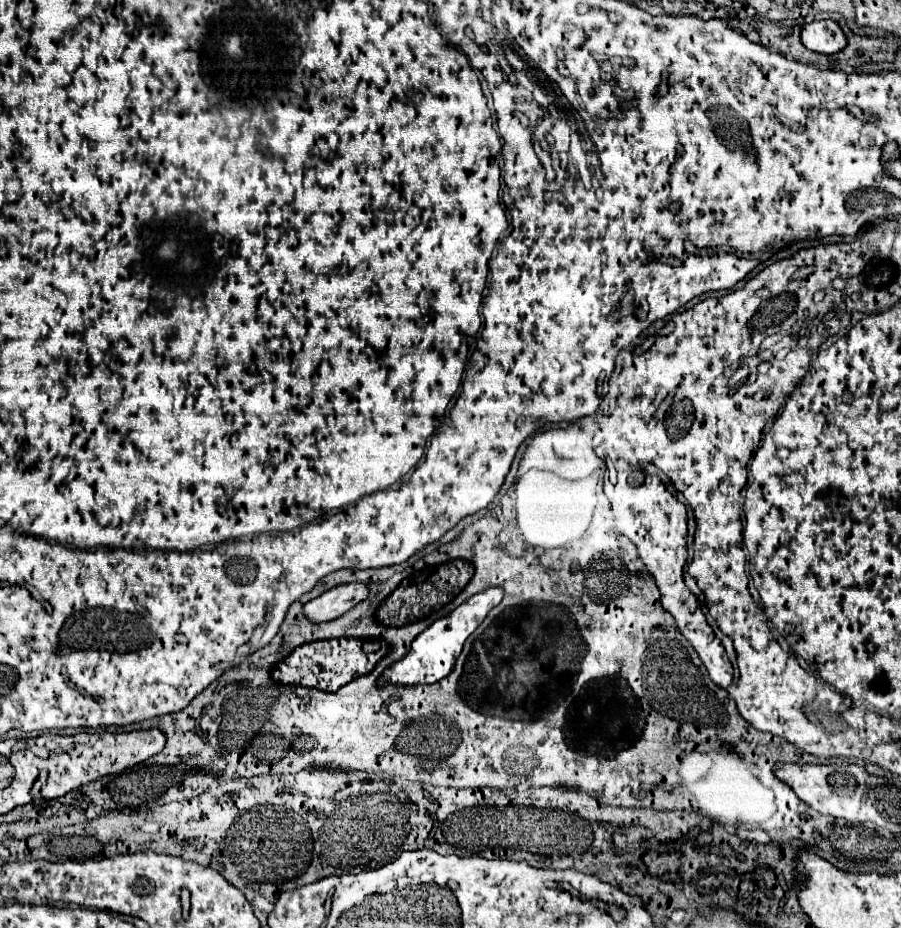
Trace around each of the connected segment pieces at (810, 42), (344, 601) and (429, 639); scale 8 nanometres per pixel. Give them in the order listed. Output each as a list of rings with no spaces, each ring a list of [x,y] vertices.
[[[814,21],[802,27],[802,43],[810,51],[832,55],[846,47],[846,35],[836,21]]]
[[[364,583],[338,585],[322,593],[320,597],[308,601],[304,605],[304,615],[314,623],[332,621],[350,611],[356,603],[362,603],[366,597],[368,597],[368,585]]]
[[[502,587],[486,589],[482,593],[472,595],[462,605],[458,605],[454,611],[450,611],[448,615],[444,615],[438,621],[434,621],[426,631],[422,631],[414,639],[410,653],[404,659],[400,659],[398,663],[394,663],[390,669],[384,671],[380,683],[384,683],[384,685],[386,683],[390,683],[390,685],[420,685],[420,683],[436,683],[442,677],[446,677],[452,671],[452,667],[454,667],[454,663],[456,663],[456,659],[458,659],[458,655],[462,651],[462,645],[468,639],[468,635],[474,633],[474,629],[502,601],[502,597],[504,597],[504,589]]]

